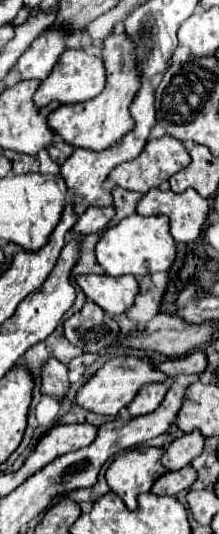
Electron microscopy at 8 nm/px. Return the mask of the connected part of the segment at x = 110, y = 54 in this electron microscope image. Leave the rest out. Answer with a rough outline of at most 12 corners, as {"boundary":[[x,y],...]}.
{"boundary":[[104,40],[106,88],[58,106],[50,128],[74,148],[104,150],[134,128],[142,82],[136,42]]}

